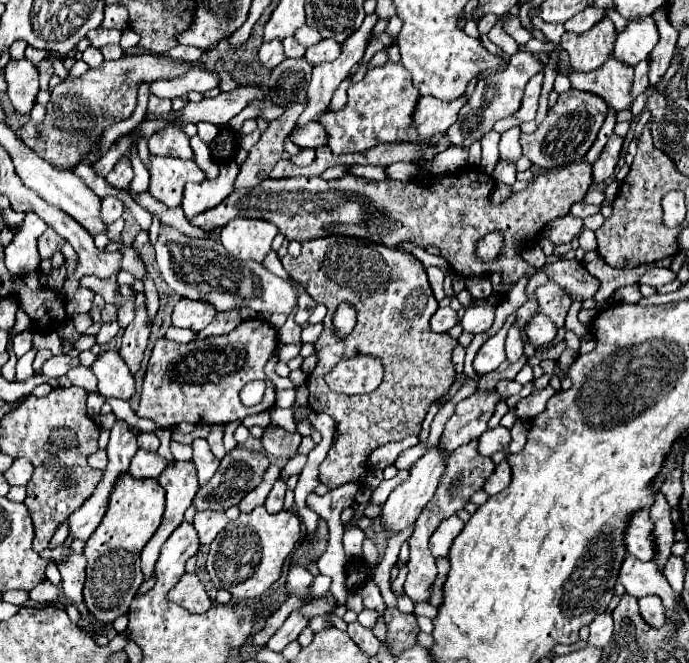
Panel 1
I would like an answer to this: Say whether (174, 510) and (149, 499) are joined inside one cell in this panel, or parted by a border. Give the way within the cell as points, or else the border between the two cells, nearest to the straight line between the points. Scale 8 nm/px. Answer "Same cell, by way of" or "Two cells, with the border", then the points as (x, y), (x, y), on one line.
Two cells, with the border (146, 580), (141, 571), (140, 554), (143, 547), (149, 542), (149, 539), (157, 532), (165, 510), (165, 490), (159, 485), (157, 480)

